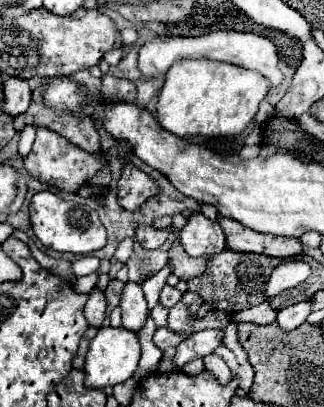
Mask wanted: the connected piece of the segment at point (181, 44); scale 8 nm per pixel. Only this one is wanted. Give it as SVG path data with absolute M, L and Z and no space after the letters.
M216 30L216 32L208 32L204 36L192 36L192 38L184 38L184 36L154 36L148 38L140 52L138 52L138 70L142 72L142 76L146 78L154 78L154 76L164 76L168 72L168 68L182 58L208 58L208 60L220 60L220 62L230 62L248 70L256 70L260 66L260 72L270 80L270 86L278 86L283 80L283 74L280 71L276 46L264 36L258 34L250 34L250 32L234 32L234 30Z

